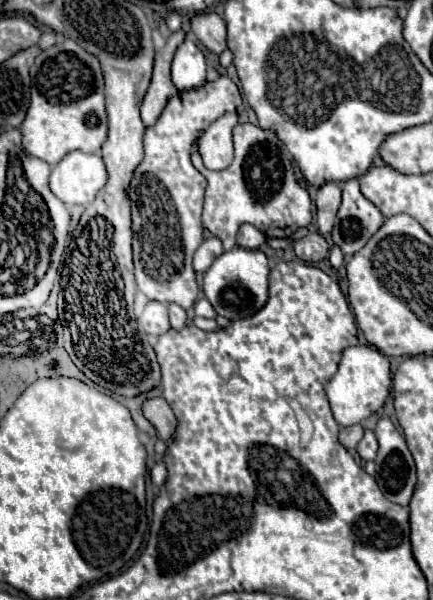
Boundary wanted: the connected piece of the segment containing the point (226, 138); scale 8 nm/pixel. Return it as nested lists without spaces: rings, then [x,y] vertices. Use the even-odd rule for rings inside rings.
[[[225,114],[215,120],[199,140],[199,152],[209,170],[223,170],[233,160],[231,130],[237,124],[237,114]]]

